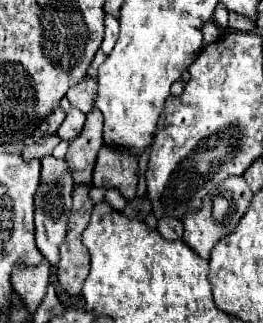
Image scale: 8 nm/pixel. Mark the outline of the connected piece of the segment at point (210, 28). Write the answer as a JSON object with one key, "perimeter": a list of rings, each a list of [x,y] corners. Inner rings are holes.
{"perimeter":[[[208,21],[204,25],[204,29],[202,29],[202,35],[204,35],[204,45],[210,45],[210,43],[214,43],[220,37],[220,29],[218,29],[218,25]]]}

